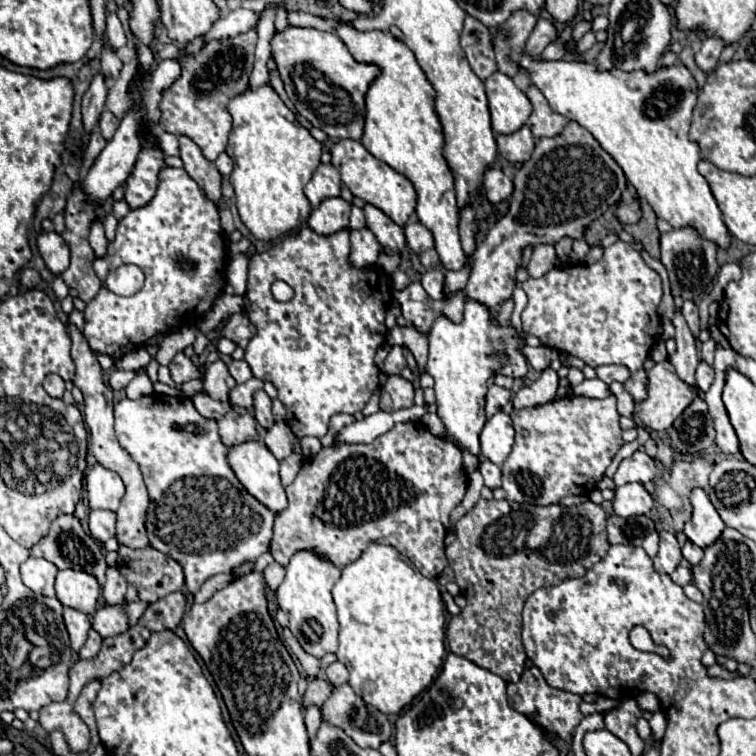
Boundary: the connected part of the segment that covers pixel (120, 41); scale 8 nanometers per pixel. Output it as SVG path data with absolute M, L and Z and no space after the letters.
M106 10L106 26L108 26L106 36L108 36L110 46L112 46L114 50L118 50L120 46L124 46L124 44L126 44L126 34L124 34L124 30L122 30L122 24L120 24L116 12Z

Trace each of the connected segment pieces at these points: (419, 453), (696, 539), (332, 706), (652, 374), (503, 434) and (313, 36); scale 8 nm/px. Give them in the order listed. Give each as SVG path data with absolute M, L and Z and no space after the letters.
M414 422L414 424L396 424L390 432L378 436L372 444L352 444L352 446L338 446L338 448L322 448L316 456L312 458L306 458L304 460L304 466L300 470L300 474L296 476L296 480L286 486L286 496L288 496L288 508L282 510L278 516L276 516L276 522L274 522L274 538L272 538L272 544L270 544L270 552L274 556L276 562L280 562L282 566L288 564L288 560L292 558L294 552L302 550L302 548L314 548L314 552L318 552L320 556L326 556L330 562L334 562L338 568L344 568L348 566L350 562L358 560L364 550L370 546L370 544L388 544L388 546L394 546L400 554L404 554L406 558L412 560L412 564L418 568L420 574L424 574L426 578L438 578L440 572L448 566L448 560L446 560L446 552L444 552L444 538L446 534L450 532L450 514L452 510L464 500L464 494L466 494L466 488L468 488L468 474L466 474L466 468L464 468L464 462L462 462L462 456L460 456L460 450L454 446L454 444L448 444L440 438L436 438L434 434L428 432L428 428L420 422Z
M702 488L692 490L690 502L692 502L692 518L684 526L684 534L688 540L698 544L700 548L706 548L714 540L718 540L722 528L726 526Z
M344 684L334 690L334 696L326 700L322 708L322 718L338 724L358 746L378 750L384 742L390 742L394 736L394 724L390 724L388 716L374 710L374 728L372 714L368 704L354 694L354 690Z
M664 360L658 362L654 368L648 370L648 378L650 378L650 388L648 388L648 398L642 404L636 404L636 416L642 420L642 424L648 430L666 430L670 428L670 424L674 424L674 420L696 400L702 398L698 386L690 386L684 380L678 378L674 366Z
M496 412L490 420L486 420L480 432L480 454L494 464L502 464L510 454L514 444L514 428L512 420L506 412Z
M288 26L272 38L272 58L282 76L284 88L296 110L324 130L332 140L360 140L364 128L364 94L370 80L378 76L378 68L358 64L350 56L346 44L332 32L316 28Z

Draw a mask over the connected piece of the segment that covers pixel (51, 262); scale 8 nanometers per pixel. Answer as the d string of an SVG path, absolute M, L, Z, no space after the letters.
M40 232L38 234L38 250L46 262L46 268L52 274L62 274L70 264L68 244L58 232Z

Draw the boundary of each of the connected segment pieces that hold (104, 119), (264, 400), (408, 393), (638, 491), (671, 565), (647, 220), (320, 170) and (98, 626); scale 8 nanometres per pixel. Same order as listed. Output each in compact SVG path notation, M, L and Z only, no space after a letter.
M104 110L104 112L100 114L100 128L102 128L102 134L104 134L106 140L110 140L110 138L114 136L118 124L120 124L120 120L118 120L110 110Z
M258 390L254 394L254 418L262 428L272 428L274 426L274 416L272 416L272 400L264 390Z
M388 376L386 384L382 386L380 396L380 410L394 412L400 408L410 408L414 404L414 384L402 376Z
M632 482L616 488L616 498L612 504L614 504L614 514L626 518L626 516L648 514L650 508L654 506L654 500L640 482Z
M660 534L660 550L654 556L654 568L664 574L672 574L682 562L680 544L674 534Z
M638 198L638 202L642 208L642 216L636 224L624 224L624 230L632 234L636 240L640 240L652 258L658 258L660 256L660 244L658 244L660 232L656 228L656 214L644 198Z
M320 164L314 170L310 182L306 184L304 194L308 196L310 204L316 208L324 198L340 196L340 186L342 186L342 180L338 176L338 170L332 164Z
M104 606L92 616L92 628L102 636L110 638L128 630L128 618L124 606Z

